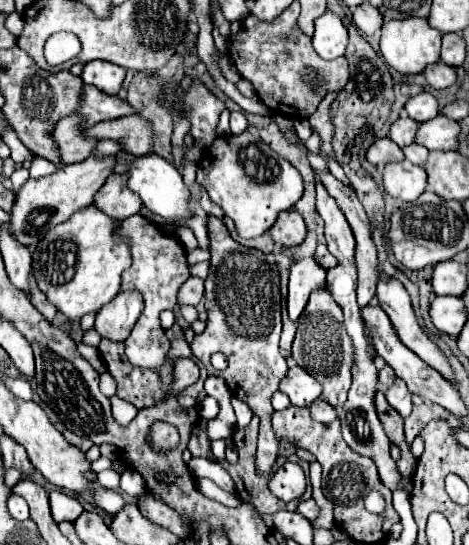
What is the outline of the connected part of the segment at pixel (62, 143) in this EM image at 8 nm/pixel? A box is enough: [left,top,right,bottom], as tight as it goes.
[52,115,96,165]

